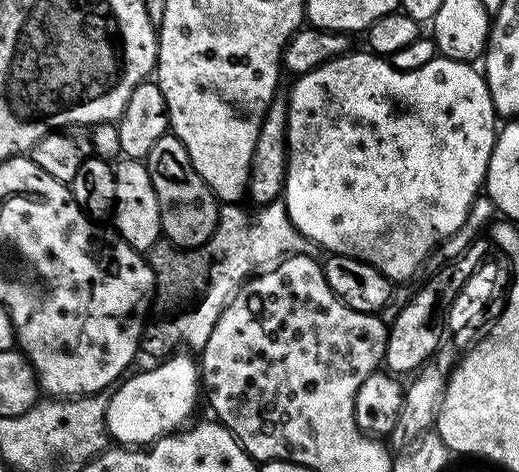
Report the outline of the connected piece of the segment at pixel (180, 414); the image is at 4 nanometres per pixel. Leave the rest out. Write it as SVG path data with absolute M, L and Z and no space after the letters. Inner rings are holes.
M175 353L167 357L166 362L154 368L144 370L130 377L112 396L106 404L106 429L107 433L124 446L146 446L162 436L170 435L177 431L192 412L196 398L200 396L200 368L197 361L184 355Z

